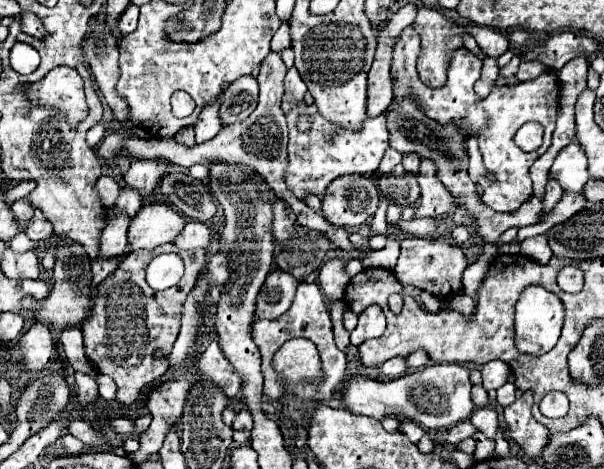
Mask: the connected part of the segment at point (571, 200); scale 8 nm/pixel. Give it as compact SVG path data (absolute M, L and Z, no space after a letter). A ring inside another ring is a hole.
M564 194L562 196L562 202L556 206L556 210L552 210L544 222L536 224L536 226L526 226L526 228L520 228L520 240L524 238L530 238L530 236L538 236L538 234L544 234L546 230L550 230L552 226L556 226L558 222L564 222L568 220L572 214L576 214L578 210L584 208L584 198L582 194Z

